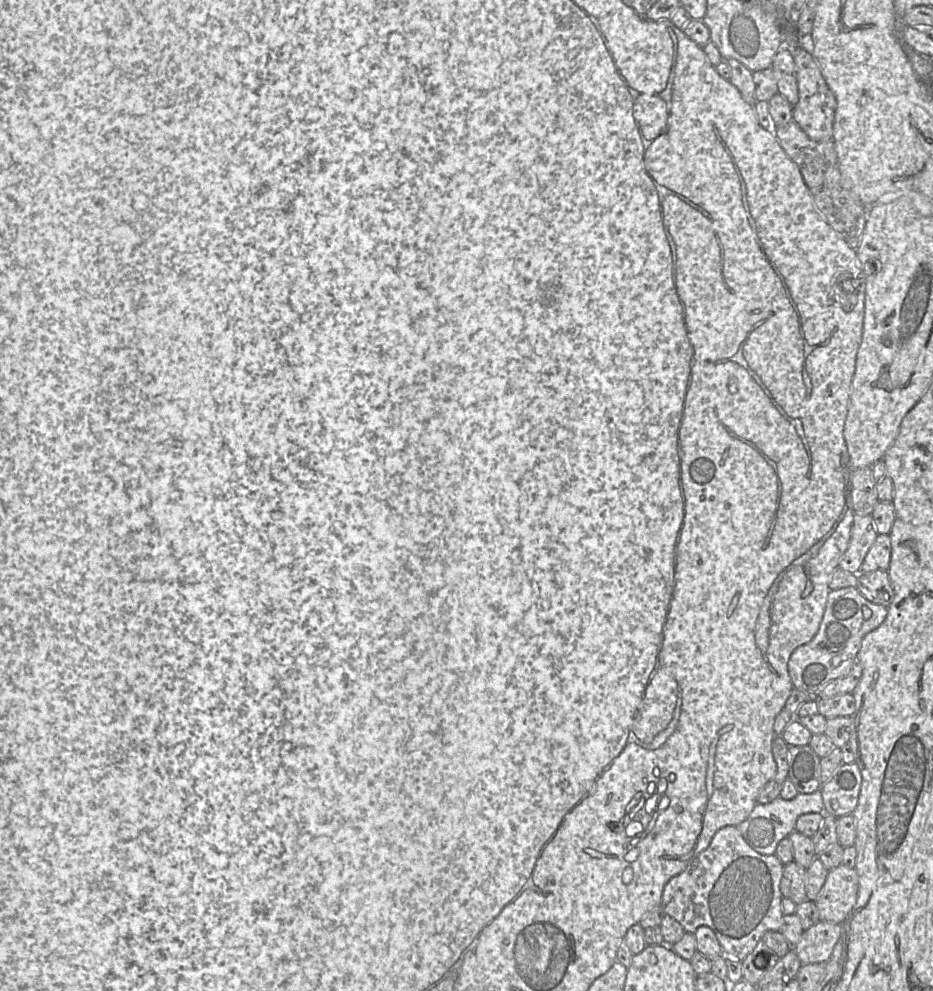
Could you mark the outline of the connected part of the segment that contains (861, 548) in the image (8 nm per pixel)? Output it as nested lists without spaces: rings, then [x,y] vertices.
[[[855,514],[849,546],[840,560],[839,569],[864,574],[860,572],[862,563],[878,535],[871,514]]]

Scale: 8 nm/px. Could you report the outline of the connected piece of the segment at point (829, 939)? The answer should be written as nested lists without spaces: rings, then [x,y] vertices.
[[[819,921],[804,930],[799,942],[792,947],[802,964],[827,963],[837,943],[842,941],[841,924]]]

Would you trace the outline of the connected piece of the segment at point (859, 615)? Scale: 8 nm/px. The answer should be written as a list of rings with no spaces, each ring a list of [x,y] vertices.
[[[857,587],[831,590],[818,632],[813,639],[796,648],[788,661],[788,672],[794,688],[818,693],[830,681],[847,675],[857,657],[863,638],[886,619],[888,608],[875,604]]]

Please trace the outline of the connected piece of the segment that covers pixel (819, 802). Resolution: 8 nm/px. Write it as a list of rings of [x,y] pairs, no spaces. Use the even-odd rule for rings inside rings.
[[[821,791],[813,793],[799,793],[794,798],[787,800],[776,798],[769,803],[757,804],[750,815],[736,827],[746,842],[760,854],[774,855],[778,844],[795,830],[799,816],[805,813],[824,813],[825,806]]]

